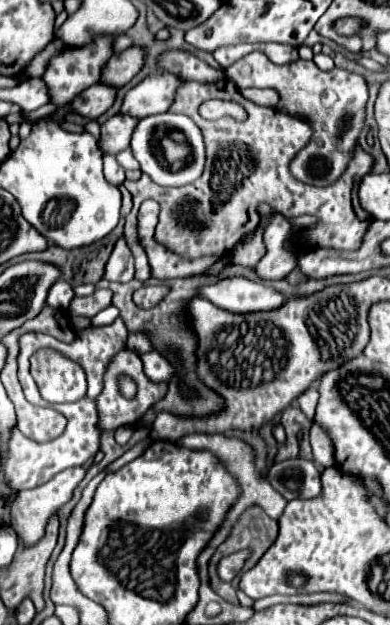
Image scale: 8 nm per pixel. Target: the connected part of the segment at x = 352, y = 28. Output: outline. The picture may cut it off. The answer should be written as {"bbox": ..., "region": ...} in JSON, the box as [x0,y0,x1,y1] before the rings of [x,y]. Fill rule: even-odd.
{"bbox":[334,18,362,34],"region":[[[342,18],[334,26],[340,34],[354,34],[354,32],[362,30],[362,22],[358,18]]]}

